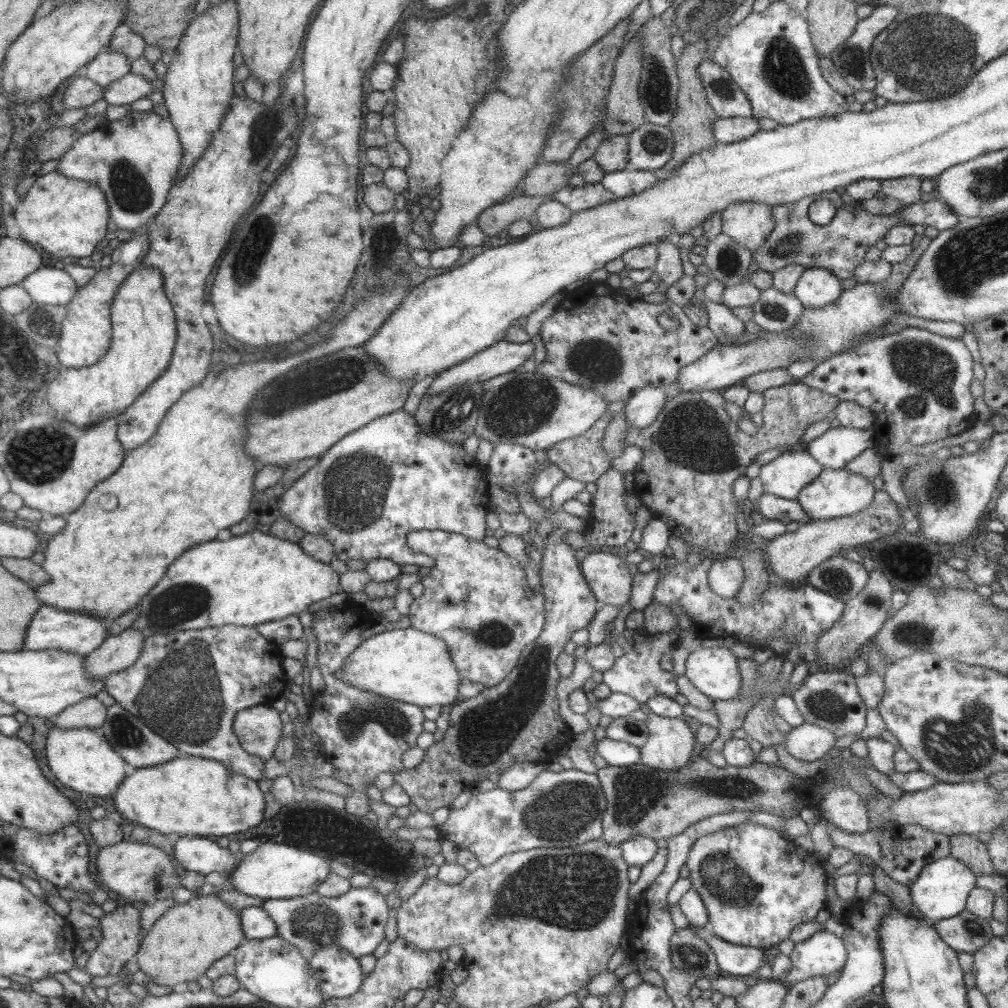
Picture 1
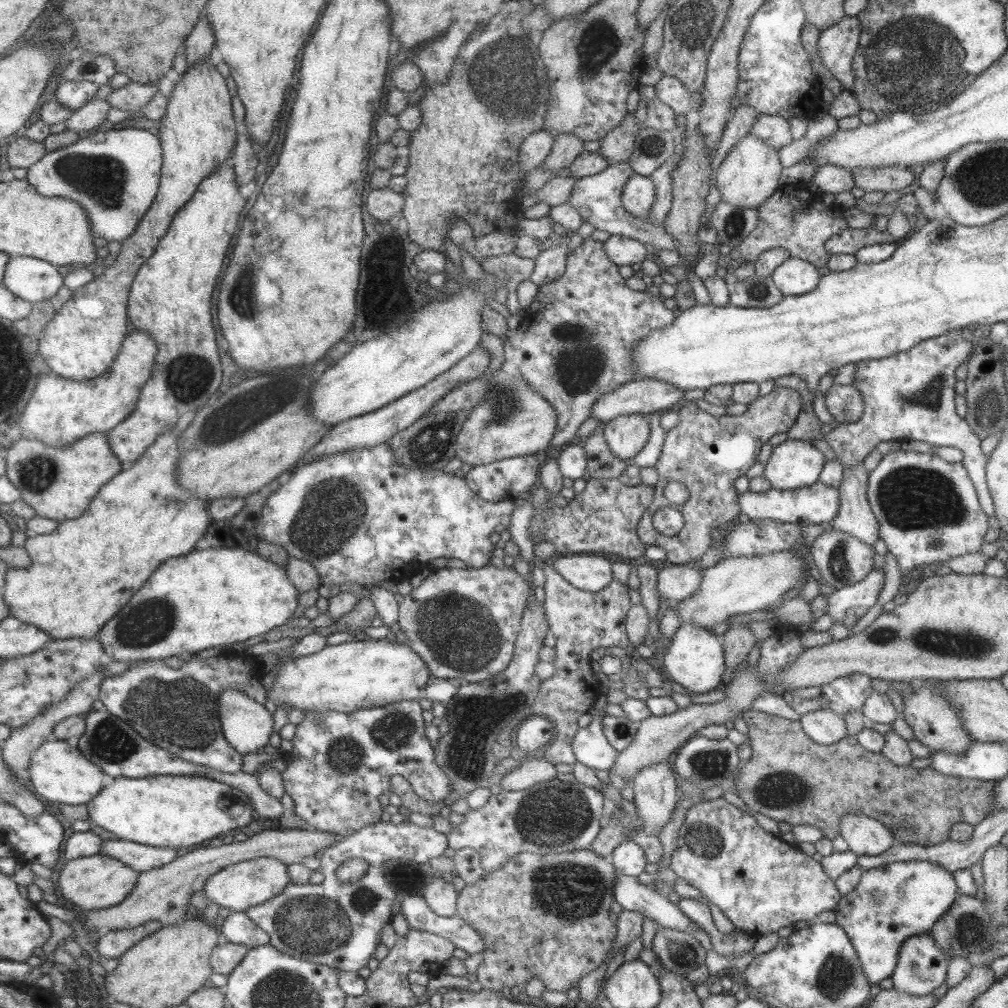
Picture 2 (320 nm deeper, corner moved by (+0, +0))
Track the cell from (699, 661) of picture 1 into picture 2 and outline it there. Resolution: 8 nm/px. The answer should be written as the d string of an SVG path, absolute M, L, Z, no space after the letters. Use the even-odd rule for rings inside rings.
M681 624L673 634L664 655L656 661L664 669L672 682L679 683L689 692L706 693L721 682L724 674L724 656L721 638L709 629L701 629L691 624Z

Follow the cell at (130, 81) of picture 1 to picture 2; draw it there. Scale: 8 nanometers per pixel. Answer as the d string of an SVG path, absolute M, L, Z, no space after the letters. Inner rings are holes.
M95 99L78 108L67 120L65 130L94 133L107 121L111 103L106 99Z

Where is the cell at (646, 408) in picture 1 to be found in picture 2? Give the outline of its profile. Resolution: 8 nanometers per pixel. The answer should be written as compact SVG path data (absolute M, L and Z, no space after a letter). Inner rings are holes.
M643 414L616 416L605 423L603 438L609 450L621 460L630 462L649 436L648 420Z

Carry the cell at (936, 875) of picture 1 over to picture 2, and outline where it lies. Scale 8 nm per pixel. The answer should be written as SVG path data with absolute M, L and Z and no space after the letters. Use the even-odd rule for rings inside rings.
M909 860L864 870L853 890L840 895L833 910L836 916L834 922L849 937L869 986L892 976L902 942L909 936L929 934L935 921L952 905L958 892L952 873L942 866L926 860Z

